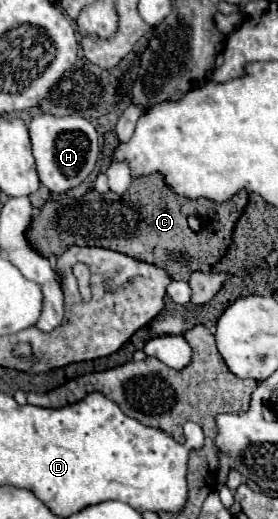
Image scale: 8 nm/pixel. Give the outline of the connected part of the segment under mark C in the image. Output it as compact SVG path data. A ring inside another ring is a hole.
M152 173L146 177L138 177L132 181L130 189L122 195L116 195L112 191L98 193L96 189L86 191L82 195L64 195L60 199L46 201L40 207L40 213L32 219L32 225L28 229L30 243L42 253L48 255L62 255L70 245L90 245L90 247L106 247L118 253L124 253L128 257L134 257L144 263L152 263L160 269L164 269L172 279L176 281L188 281L194 271L210 271L212 265L216 265L232 245L232 233L234 227L244 213L248 205L248 193L240 191L238 197L232 197L230 201L222 205L214 205L212 201L186 201L174 191L166 189L164 181L160 179L160 173ZM190 215L198 215L202 219L200 231L192 231L186 223Z

